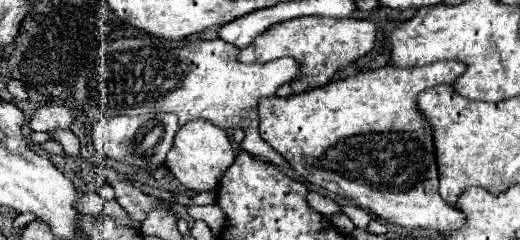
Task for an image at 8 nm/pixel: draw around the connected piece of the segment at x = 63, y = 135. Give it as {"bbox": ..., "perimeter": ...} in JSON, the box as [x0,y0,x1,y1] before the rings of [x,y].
{"bbox":[48,130,80,156],"perimeter":[[[50,130],[48,134],[52,140],[62,144],[62,148],[68,156],[80,156],[80,142],[70,130]]]}

